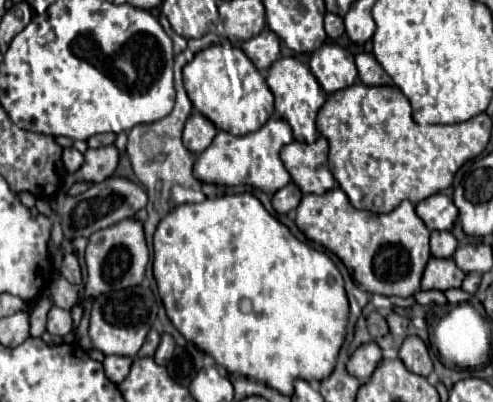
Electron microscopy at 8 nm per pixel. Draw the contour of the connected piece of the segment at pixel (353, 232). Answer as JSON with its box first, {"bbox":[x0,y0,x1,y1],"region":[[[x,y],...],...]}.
{"bbox":[295,187,431,297],"region":[[[335,187],[323,195],[303,195],[297,207],[295,223],[309,241],[335,253],[345,263],[359,289],[387,297],[411,297],[415,291],[419,291],[423,269],[431,257],[431,233],[417,217],[411,201],[403,201],[393,211],[377,215],[355,209],[345,191]]]}

